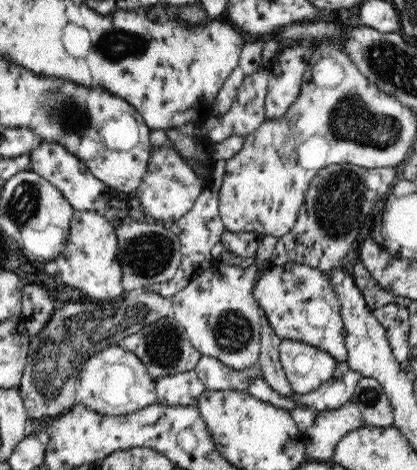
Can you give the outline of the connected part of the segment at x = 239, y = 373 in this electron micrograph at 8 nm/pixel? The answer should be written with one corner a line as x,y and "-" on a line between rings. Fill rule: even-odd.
200,355
194,369
205,388
215,391
246,390
251,380
262,378
258,363
250,369
234,370
220,360

